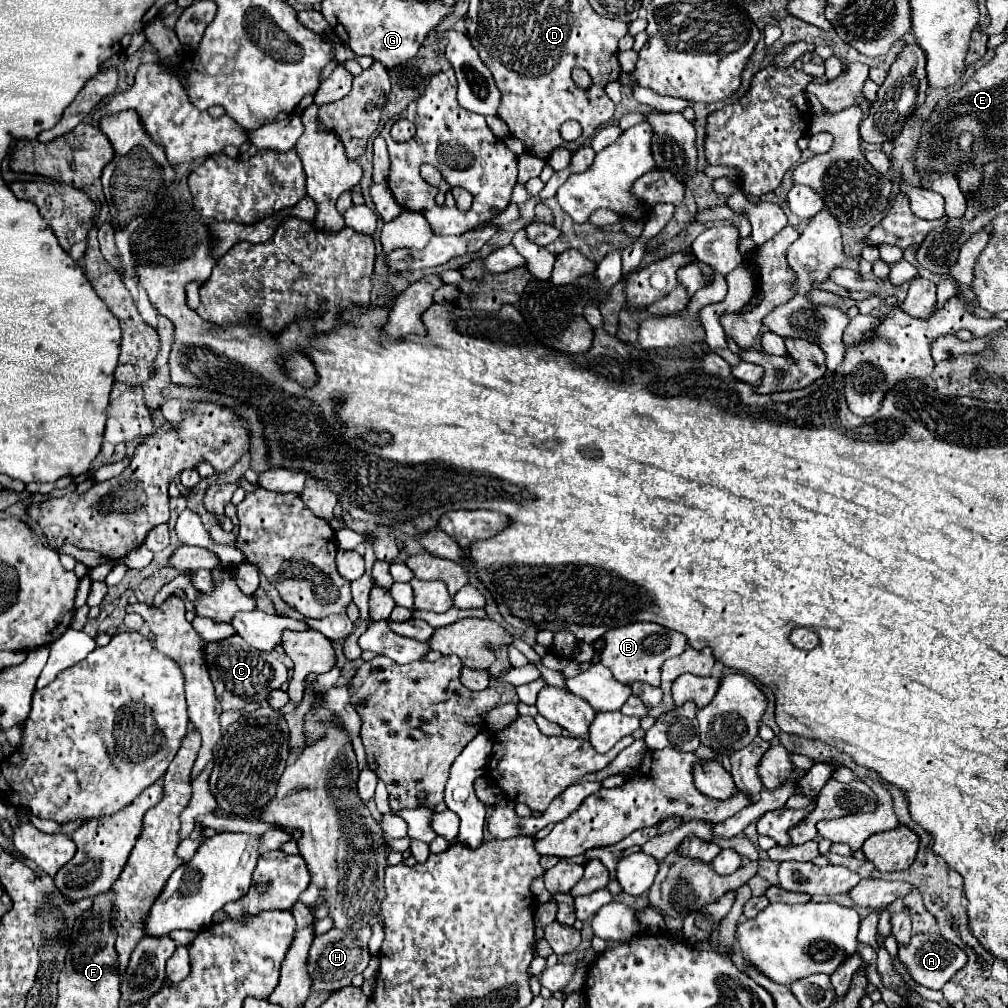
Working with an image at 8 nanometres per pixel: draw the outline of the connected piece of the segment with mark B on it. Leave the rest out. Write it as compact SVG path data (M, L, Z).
M631 623L631 625L625 625L625 627L617 627L617 629L611 629L609 633L603 635L603 649L597 653L597 649L591 645L591 643L581 643L579 645L579 651L577 655L573 657L577 663L583 663L583 661L591 661L591 659L599 659L599 663L603 663L605 667L611 669L613 677L625 685L631 685L635 681L643 681L643 683L649 683L653 687L659 687L661 685L661 665L673 657L673 655L681 655L687 647L687 637L677 633L677 631L671 631L671 629L665 629L657 623Z

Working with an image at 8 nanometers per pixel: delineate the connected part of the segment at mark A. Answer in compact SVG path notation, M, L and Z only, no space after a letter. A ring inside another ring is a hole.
M917 933L911 937L907 945L899 945L897 959L905 965L905 969L909 971L909 977L917 985L923 985L929 989L941 989L967 963L967 955L963 949L943 939L941 935L927 935L927 933Z

